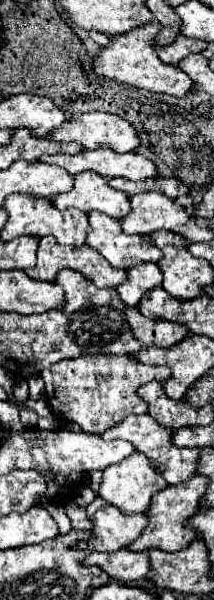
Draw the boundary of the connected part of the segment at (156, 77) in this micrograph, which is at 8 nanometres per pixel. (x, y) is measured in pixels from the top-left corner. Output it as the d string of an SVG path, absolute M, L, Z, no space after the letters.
M149 23L143 27L137 27L129 33L113 37L113 41L103 47L103 51L95 57L95 73L103 75L107 79L115 79L121 83L129 83L139 89L155 91L155 93L167 93L173 97L185 97L191 93L193 83L191 77L185 71L179 71L175 65L165 65L159 55L155 55L155 35L159 33L159 23Z

